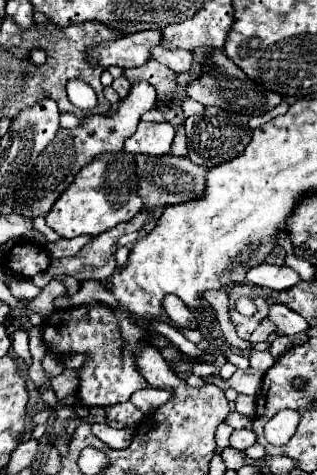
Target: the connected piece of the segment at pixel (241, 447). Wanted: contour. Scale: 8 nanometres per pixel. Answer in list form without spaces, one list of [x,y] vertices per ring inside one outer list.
[[[239,429],[231,433],[231,447],[237,451],[245,451],[247,447],[251,447],[255,443],[255,433],[251,429]]]

